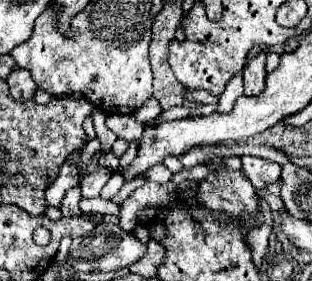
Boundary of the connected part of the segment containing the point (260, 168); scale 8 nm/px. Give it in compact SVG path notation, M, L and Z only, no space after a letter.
M239 156L239 158L243 162L243 172L247 174L247 178L257 190L279 180L281 176L281 166L277 162L269 162L257 156Z

